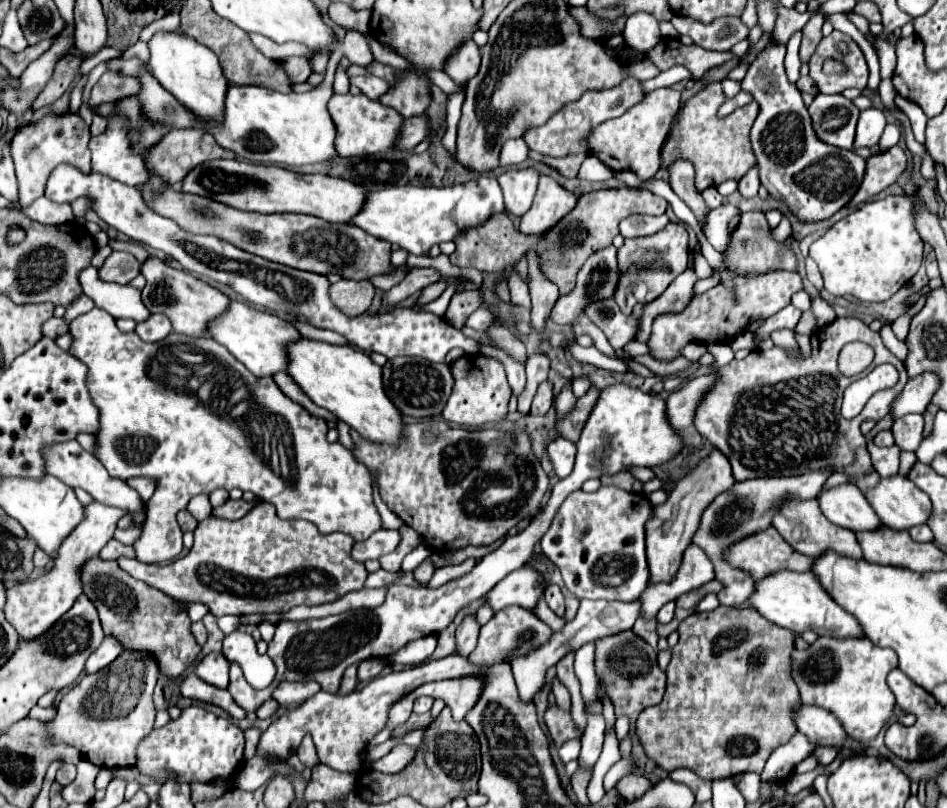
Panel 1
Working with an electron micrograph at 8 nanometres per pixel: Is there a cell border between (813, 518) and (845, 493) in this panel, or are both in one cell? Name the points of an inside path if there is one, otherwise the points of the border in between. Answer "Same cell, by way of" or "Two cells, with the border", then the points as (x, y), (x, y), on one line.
Two cells, with the border (817, 499), (824, 516), (832, 524), (847, 528), (856, 533)

